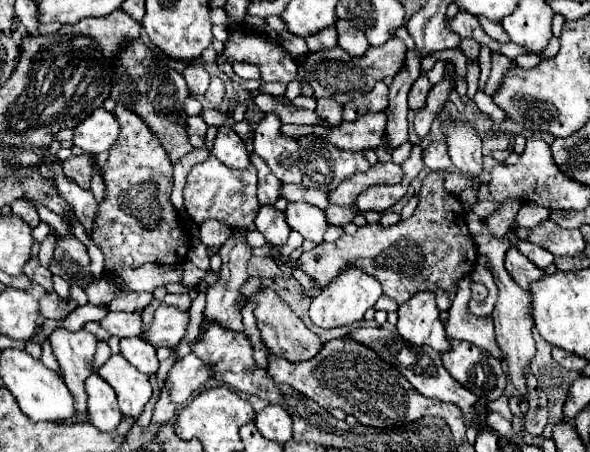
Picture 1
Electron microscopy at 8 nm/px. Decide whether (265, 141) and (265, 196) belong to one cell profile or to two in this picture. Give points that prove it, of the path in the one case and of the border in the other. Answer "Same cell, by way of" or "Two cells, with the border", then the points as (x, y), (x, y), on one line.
Two cells, with the border (254, 153), (265, 160), (267, 166), (282, 183)

